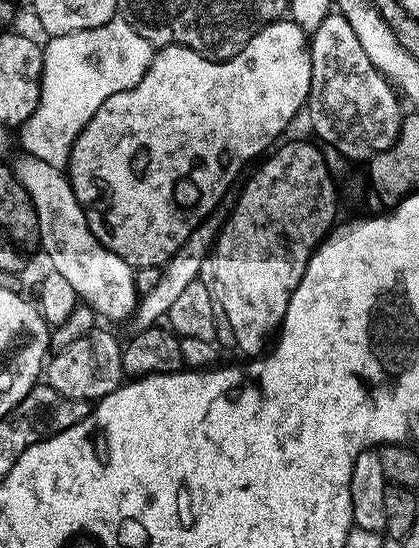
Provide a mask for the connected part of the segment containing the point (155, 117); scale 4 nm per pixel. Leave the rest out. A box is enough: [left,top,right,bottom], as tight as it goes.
[68,18,310,270]

